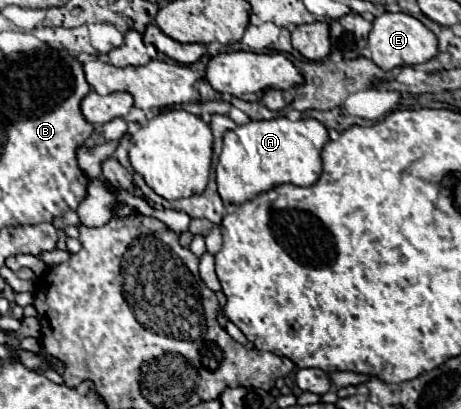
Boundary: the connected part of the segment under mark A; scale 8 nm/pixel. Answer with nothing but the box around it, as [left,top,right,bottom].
[217,118,329,204]

